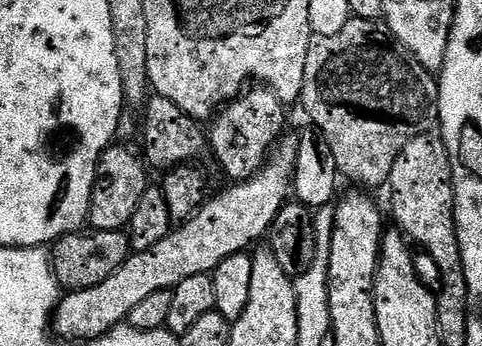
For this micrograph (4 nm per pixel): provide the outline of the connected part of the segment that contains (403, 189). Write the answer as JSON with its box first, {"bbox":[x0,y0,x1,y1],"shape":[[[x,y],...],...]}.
{"bbox":[388,133,458,247],"shape":[[[433,133],[414,138],[400,152],[390,173],[388,189],[394,197],[394,218],[397,229],[412,242],[422,246],[457,247],[458,233],[454,227],[454,181],[446,145]]]}

